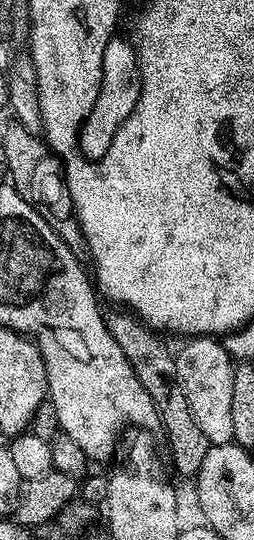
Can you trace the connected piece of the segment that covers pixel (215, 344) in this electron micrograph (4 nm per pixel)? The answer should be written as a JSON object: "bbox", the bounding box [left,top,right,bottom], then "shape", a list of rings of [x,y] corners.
{"bbox":[175,336,234,445],"shape":[[[213,336],[189,338],[182,344],[185,345],[175,352],[177,380],[183,386],[183,394],[195,422],[199,422],[199,430],[203,430],[210,445],[234,443],[231,422],[234,358],[224,348],[222,341]]]}

